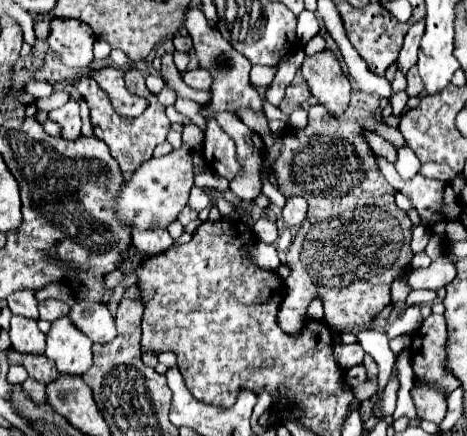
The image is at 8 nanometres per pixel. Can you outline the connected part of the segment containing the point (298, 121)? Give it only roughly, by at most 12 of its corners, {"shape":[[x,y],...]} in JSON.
{"shape":[[298,109],[289,116],[294,129],[307,126],[308,113]]}

